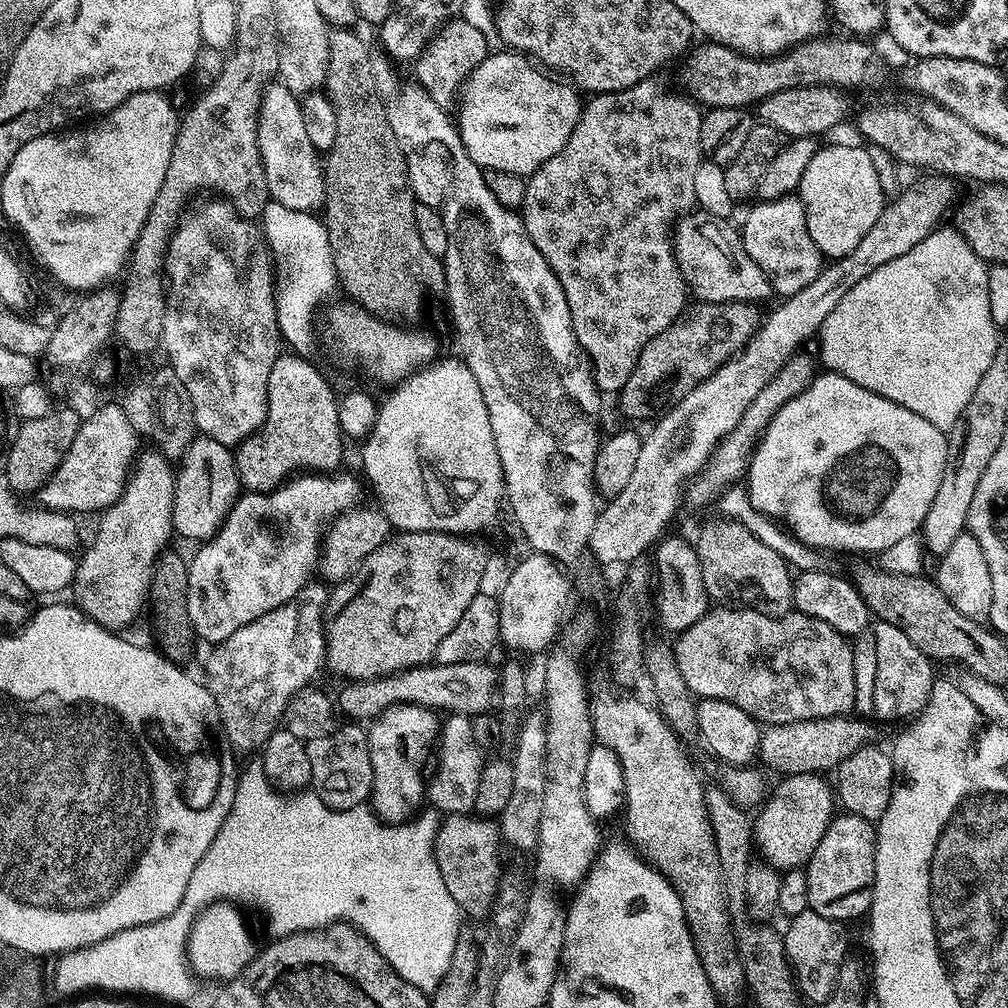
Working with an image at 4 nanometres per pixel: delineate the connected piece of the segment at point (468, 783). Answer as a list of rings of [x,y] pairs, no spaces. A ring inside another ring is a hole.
[[[449,715],[444,729],[438,732],[440,765],[436,777],[431,777],[426,788],[426,800],[441,814],[468,814],[475,809],[478,798],[478,778],[482,774],[486,760],[482,755],[480,743],[474,738],[473,717]]]

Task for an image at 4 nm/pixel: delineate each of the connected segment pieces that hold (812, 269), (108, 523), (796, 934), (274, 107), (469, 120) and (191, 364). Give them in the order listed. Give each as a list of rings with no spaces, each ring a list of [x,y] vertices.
[[[793,194],[777,200],[756,202],[744,220],[744,228],[742,224],[742,235],[746,254],[750,254],[750,258],[754,258],[754,262],[758,262],[758,266],[764,271],[768,281],[772,283],[773,293],[777,297],[787,298],[805,289],[818,277],[826,264],[825,257],[821,256],[818,246],[814,246],[814,238],[810,238],[810,226],[806,226],[806,210],[799,195]]]
[[[149,446],[136,456],[119,498],[103,509],[100,525],[92,536],[92,545],[80,556],[71,591],[76,591],[75,603],[94,622],[109,630],[124,630],[136,620],[136,615],[149,599],[152,571],[156,559],[165,551],[168,539],[173,539],[172,507],[176,474],[173,461],[155,447]]]
[[[811,910],[793,915],[788,922],[788,929],[783,929],[782,935],[784,952],[792,965],[794,983],[801,997],[809,1005],[823,1006],[834,990],[838,970],[842,970],[849,955],[848,936],[844,933],[845,925],[838,920],[822,918],[822,914]]]
[[[273,82],[264,89],[264,101],[260,104],[260,126],[258,128],[258,144],[262,154],[262,162],[266,170],[266,186],[269,197],[278,203],[304,212],[319,211],[325,200],[324,167],[321,153],[306,134],[305,119],[301,108],[301,97],[279,82]]]
[[[519,50],[503,51],[493,51],[468,75],[467,85],[462,92],[464,117],[458,120],[458,127],[466,150],[478,167],[506,170],[515,176],[527,178],[543,164],[550,162],[550,158],[554,158],[562,146],[566,146],[566,138],[570,138],[580,117],[581,93],[571,83],[563,84],[562,81],[555,80],[560,79],[555,75],[547,71],[539,72],[535,68],[537,65],[525,53]]]
[[[227,199],[200,200],[192,209],[185,211],[179,220],[172,236],[168,240],[168,250],[164,253],[164,274],[166,277],[166,310],[162,322],[162,352],[168,355],[167,363],[182,378],[182,386],[190,394],[190,402],[194,406],[196,427],[201,433],[214,442],[222,442],[229,446],[239,446],[250,434],[257,432],[266,418],[268,409],[268,383],[270,370],[274,362],[282,354],[282,339],[279,324],[276,321],[276,274],[273,269],[272,251],[268,247],[267,238],[261,225],[255,219],[240,215],[240,211]]]

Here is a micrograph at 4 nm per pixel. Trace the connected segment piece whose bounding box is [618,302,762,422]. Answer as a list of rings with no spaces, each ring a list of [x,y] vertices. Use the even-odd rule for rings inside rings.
[[[693,303],[683,316],[662,330],[658,338],[650,338],[646,350],[638,354],[634,374],[626,378],[626,386],[622,386],[618,393],[621,414],[649,422],[664,415],[747,345],[762,323],[760,310],[752,304]]]

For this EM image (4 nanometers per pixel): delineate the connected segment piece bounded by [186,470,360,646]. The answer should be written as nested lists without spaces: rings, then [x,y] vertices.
[[[332,470],[327,474],[296,474],[270,492],[245,491],[228,511],[216,533],[203,541],[188,560],[188,593],[186,606],[192,630],[208,646],[220,644],[234,630],[242,630],[254,618],[270,614],[283,604],[291,604],[302,589],[317,575],[322,560],[322,541],[330,525],[345,512],[357,507],[360,484],[351,471]]]

